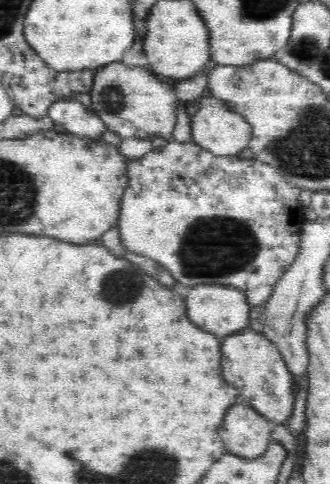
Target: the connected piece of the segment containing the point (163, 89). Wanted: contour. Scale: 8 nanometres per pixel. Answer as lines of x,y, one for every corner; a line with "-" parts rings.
115,63
99,68
94,72
93,89
90,91
92,102
89,108
121,139
172,139
177,111
180,103
173,87
161,83
145,69
131,69
127,65

